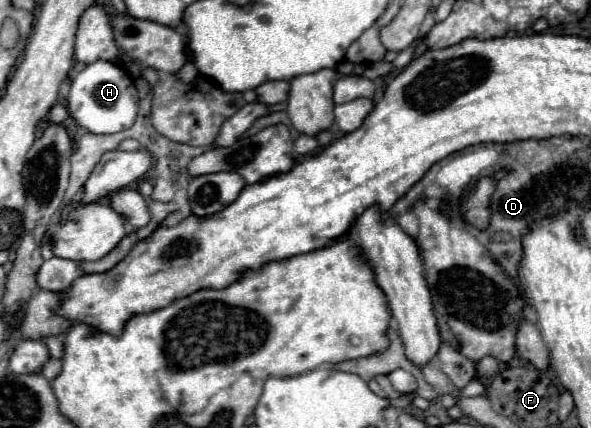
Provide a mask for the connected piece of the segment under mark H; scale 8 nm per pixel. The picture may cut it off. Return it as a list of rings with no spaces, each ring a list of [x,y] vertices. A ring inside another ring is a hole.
[[[111,61],[89,63],[71,81],[67,109],[71,117],[77,121],[77,125],[91,133],[117,133],[121,129],[129,129],[135,121],[137,107],[139,97],[135,95],[133,79]]]

